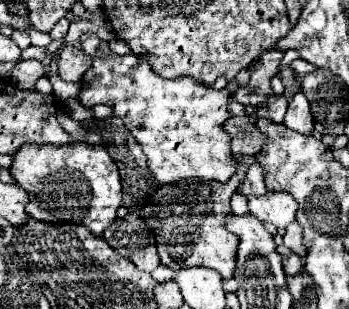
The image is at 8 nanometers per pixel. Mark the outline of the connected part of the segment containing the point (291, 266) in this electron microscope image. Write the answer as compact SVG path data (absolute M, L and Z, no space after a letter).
M278 246L278 254L282 256L282 264L284 264L284 270L286 270L286 276L292 278L300 272L302 268L302 258L298 254L294 254L292 250L288 250L286 246Z

